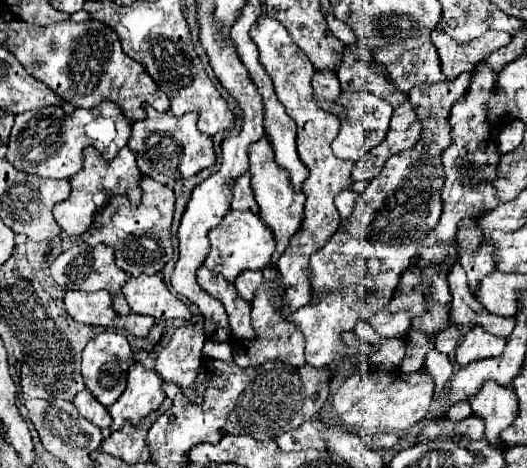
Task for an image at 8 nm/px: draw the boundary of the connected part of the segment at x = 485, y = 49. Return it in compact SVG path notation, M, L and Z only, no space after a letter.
M436 29L436 31L432 31L432 43L438 49L442 73L450 81L450 79L456 79L460 73L474 71L474 67L480 61L488 59L490 53L494 53L500 47L506 47L510 43L510 35L488 31L482 37L460 45L450 35Z

